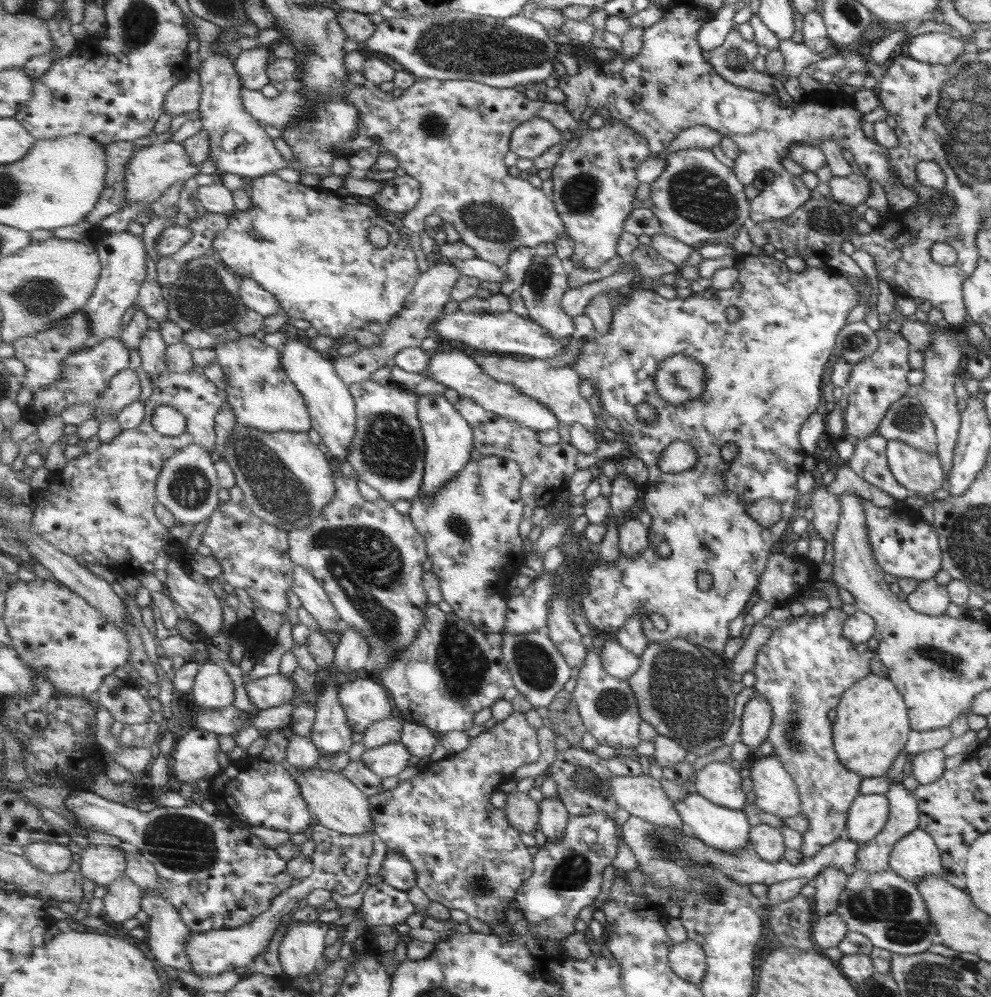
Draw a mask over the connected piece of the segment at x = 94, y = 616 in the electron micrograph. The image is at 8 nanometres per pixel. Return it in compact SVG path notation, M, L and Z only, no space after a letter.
M36 578L30 582L15 581L6 597L7 611L4 620L13 640L12 645L19 652L22 662L37 676L52 681L65 695L83 696L87 699L96 697L100 686L106 681L106 676L115 675L118 668L128 665L132 650L127 632L57 578Z

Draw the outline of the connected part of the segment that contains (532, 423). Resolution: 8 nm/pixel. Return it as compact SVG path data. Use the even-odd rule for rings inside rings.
M453 350L450 352L438 352L432 355L428 373L448 387L456 389L461 396L473 398L478 404L484 406L486 410L521 422L521 425L525 427L543 431L558 429L560 425L565 424L543 402L528 396L525 392L521 392L517 386L509 382L500 382L493 376L490 376L465 351Z

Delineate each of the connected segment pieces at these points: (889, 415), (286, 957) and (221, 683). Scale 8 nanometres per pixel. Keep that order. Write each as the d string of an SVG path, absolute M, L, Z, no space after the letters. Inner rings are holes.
M911 395L893 402L877 428L886 440L899 440L924 452L937 452L934 423L922 403Z
M296 921L289 926L287 935L279 946L279 958L284 977L293 979L316 972L318 964L326 956L326 940L330 923L320 921Z
M213 661L201 666L192 692L196 704L204 709L226 708L236 700L236 688L230 674Z

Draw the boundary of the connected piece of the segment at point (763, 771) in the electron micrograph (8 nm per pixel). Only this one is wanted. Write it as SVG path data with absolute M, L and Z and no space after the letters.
M762 757L753 761L748 769L753 782L753 805L781 819L800 815L802 803L798 787L786 772L780 759Z

